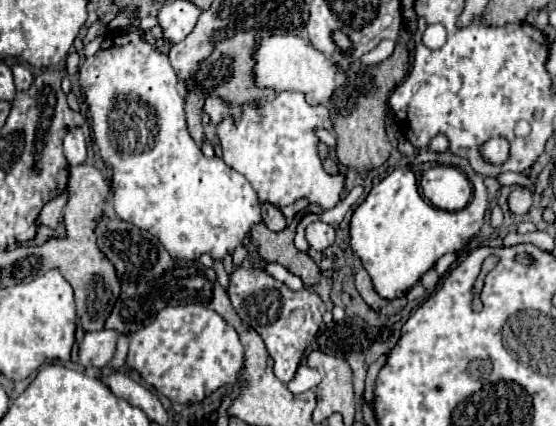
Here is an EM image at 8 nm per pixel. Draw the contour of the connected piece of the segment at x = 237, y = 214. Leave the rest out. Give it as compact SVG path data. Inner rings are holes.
M132 31L132 37L128 43L124 45L112 45L108 49L98 49L92 57L86 57L82 67L80 67L80 87L84 89L86 95L86 103L90 109L90 119L92 119L92 135L94 141L100 149L100 157L102 161L112 169L112 203L114 203L114 211L120 219L134 223L140 229L150 231L154 237L158 237L158 241L166 247L166 251L174 257L174 259L198 259L202 253L208 253L212 259L224 259L228 253L232 253L238 245L242 245L244 237L250 233L252 225L260 223L260 209L262 205L258 203L256 191L252 189L250 181L240 175L238 171L234 171L228 165L218 165L218 159L206 159L200 151L200 147L194 143L194 139L190 137L188 129L186 129L186 117L184 117L184 99L178 93L178 75L174 71L174 67L170 65L170 59L166 53L156 51L146 39L144 39L144 31Z

